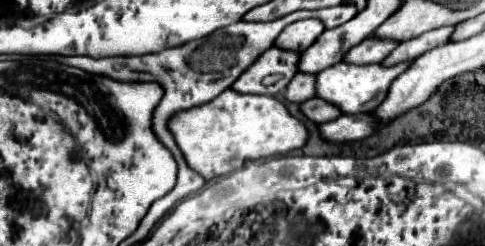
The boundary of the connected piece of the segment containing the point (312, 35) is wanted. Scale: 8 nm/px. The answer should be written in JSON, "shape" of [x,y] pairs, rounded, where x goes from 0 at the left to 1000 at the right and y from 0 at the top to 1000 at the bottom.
{"shape":[[[619,81],[598,98],[573,154],[569,187],[586,203],[631,203],[652,171],[652,154],[668,130],[668,98],[660,81]]]}

